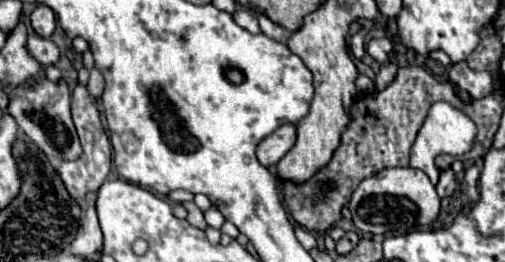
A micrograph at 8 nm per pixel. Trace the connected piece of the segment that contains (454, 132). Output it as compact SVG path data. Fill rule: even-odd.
M448 102L434 104L416 136L416 142L412 146L412 156L410 156L410 168L418 168L428 174L432 184L438 184L438 174L440 170L434 166L436 154L455 154L462 155L468 152L473 145L474 136L476 136L476 126L474 122L460 110L450 106ZM460 140L460 146L458 146Z

